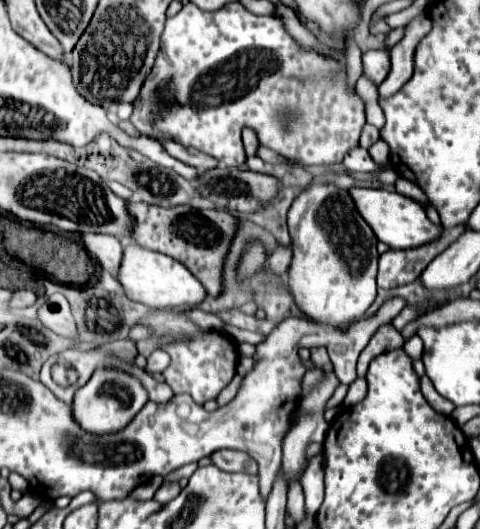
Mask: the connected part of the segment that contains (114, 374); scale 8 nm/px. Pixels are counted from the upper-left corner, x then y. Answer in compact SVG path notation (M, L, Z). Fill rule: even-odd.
M98 366L96 372L92 374L92 378L76 392L72 412L76 416L76 422L86 432L108 434L108 432L118 432L120 428L124 428L140 412L140 408L146 402L148 402L148 392L136 376L122 372L118 368ZM120 388L122 388L122 394L120 394Z

